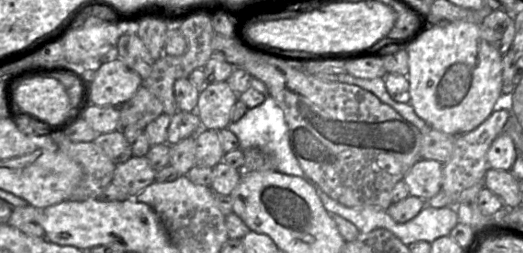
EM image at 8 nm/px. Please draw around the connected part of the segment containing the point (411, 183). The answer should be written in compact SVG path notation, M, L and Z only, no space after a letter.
M421 159L403 178L410 195L428 201L441 189L443 182L443 164L430 159Z

